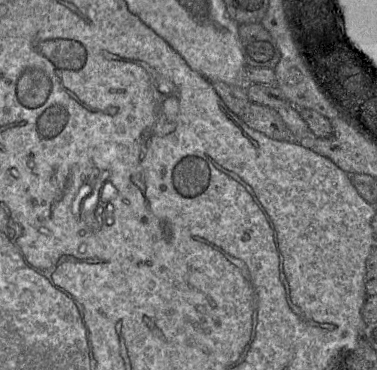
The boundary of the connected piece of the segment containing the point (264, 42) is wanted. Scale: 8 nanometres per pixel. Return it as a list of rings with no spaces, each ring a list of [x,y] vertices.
[[[260,23],[239,25],[238,36],[246,66],[274,70],[280,60],[280,52]]]

